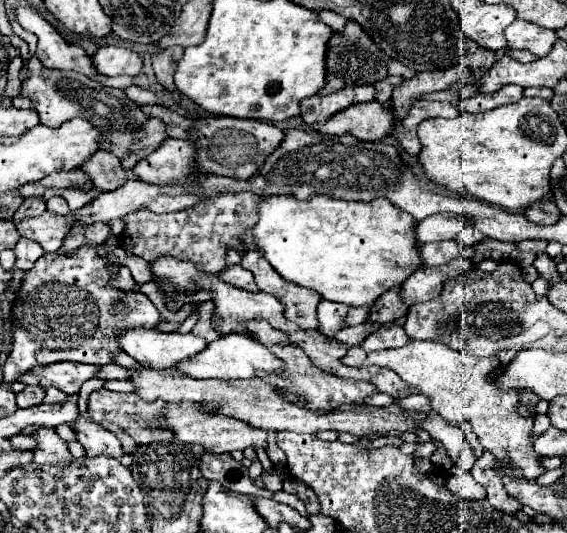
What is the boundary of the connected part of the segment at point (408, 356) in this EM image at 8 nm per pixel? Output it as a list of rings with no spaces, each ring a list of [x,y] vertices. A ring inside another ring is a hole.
[[[409,341],[401,349],[373,353],[365,353],[361,345],[355,345],[347,351],[343,363],[349,367],[379,365],[393,369],[409,387],[415,387],[423,395],[427,395],[431,399],[433,411],[439,413],[445,421],[461,423],[467,419],[473,425],[473,431],[479,437],[481,445],[499,461],[511,463],[515,469],[521,469],[525,479],[533,481],[545,473],[545,467],[539,465],[539,455],[533,449],[535,417],[517,413],[517,407],[521,403],[519,395],[503,393],[489,381],[489,373],[499,367],[497,357],[473,357],[455,349],[447,349],[447,345],[435,341]]]

